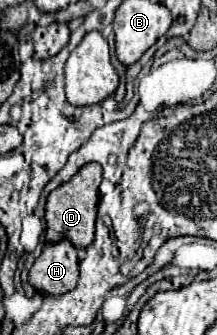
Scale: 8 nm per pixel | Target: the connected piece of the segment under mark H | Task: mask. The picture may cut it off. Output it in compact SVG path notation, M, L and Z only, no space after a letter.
M67 239L59 243L47 243L29 271L29 283L41 295L63 295L73 291L77 277L77 249Z

